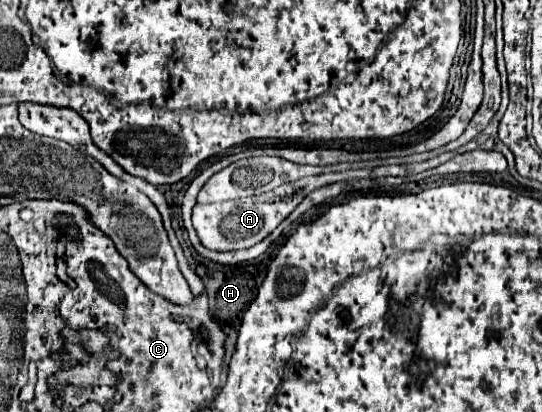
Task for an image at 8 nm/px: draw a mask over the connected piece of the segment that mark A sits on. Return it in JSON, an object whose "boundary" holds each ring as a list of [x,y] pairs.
{"boundary":[[[343,171],[343,173],[325,173],[317,177],[303,177],[293,183],[283,183],[275,187],[273,191],[267,191],[263,195],[253,195],[245,199],[235,199],[235,201],[225,201],[225,203],[209,203],[201,205],[197,203],[193,207],[193,227],[197,231],[197,237],[203,247],[211,251],[235,251],[235,249],[247,249],[257,245],[261,239],[265,239],[311,191],[339,183],[339,181],[351,181],[359,173],[357,171]]]}

